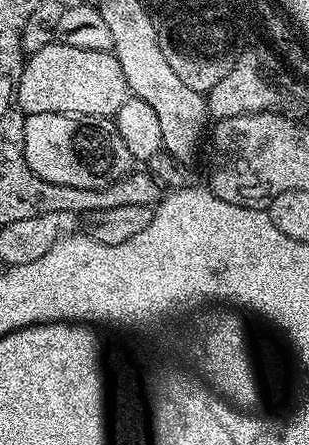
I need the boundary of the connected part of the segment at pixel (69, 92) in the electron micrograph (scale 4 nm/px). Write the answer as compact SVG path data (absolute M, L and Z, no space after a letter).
M56 40L24 59L21 79L17 82L17 107L26 116L59 112L113 118L130 96L131 91L116 54L107 50L91 52L91 48L71 48L71 44Z

